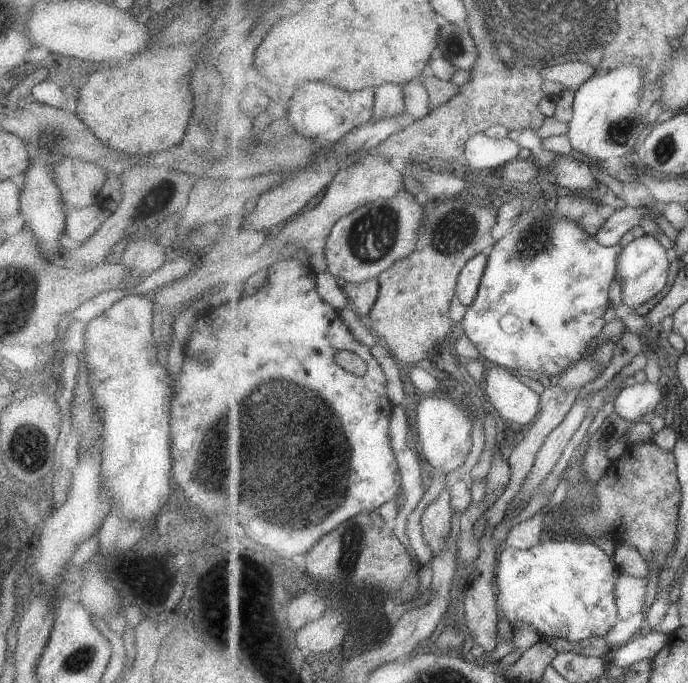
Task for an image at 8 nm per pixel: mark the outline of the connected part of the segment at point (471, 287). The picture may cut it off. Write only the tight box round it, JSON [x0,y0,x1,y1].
[457,253,489,307]

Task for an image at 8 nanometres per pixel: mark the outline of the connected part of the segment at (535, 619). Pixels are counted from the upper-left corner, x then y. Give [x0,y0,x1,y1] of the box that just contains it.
[498,536,622,641]

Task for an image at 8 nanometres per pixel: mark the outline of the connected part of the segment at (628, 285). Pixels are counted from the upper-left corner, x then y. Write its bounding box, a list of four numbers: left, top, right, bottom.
[617,235,672,309]

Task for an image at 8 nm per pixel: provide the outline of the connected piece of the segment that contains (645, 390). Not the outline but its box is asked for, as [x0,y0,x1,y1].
[615,383,666,424]

